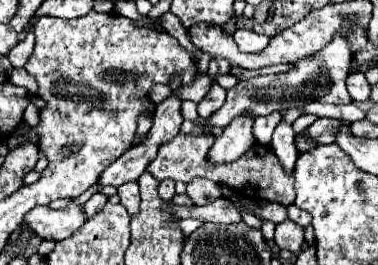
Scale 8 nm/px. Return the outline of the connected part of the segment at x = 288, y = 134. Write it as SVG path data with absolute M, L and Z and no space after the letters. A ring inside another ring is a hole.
M281 122L275 132L273 132L273 140L271 140L271 146L275 148L273 152L277 154L277 158L283 162L283 168L287 172L293 170L295 166L295 160L297 160L297 150L295 150L295 132L293 132L293 124L289 122Z

